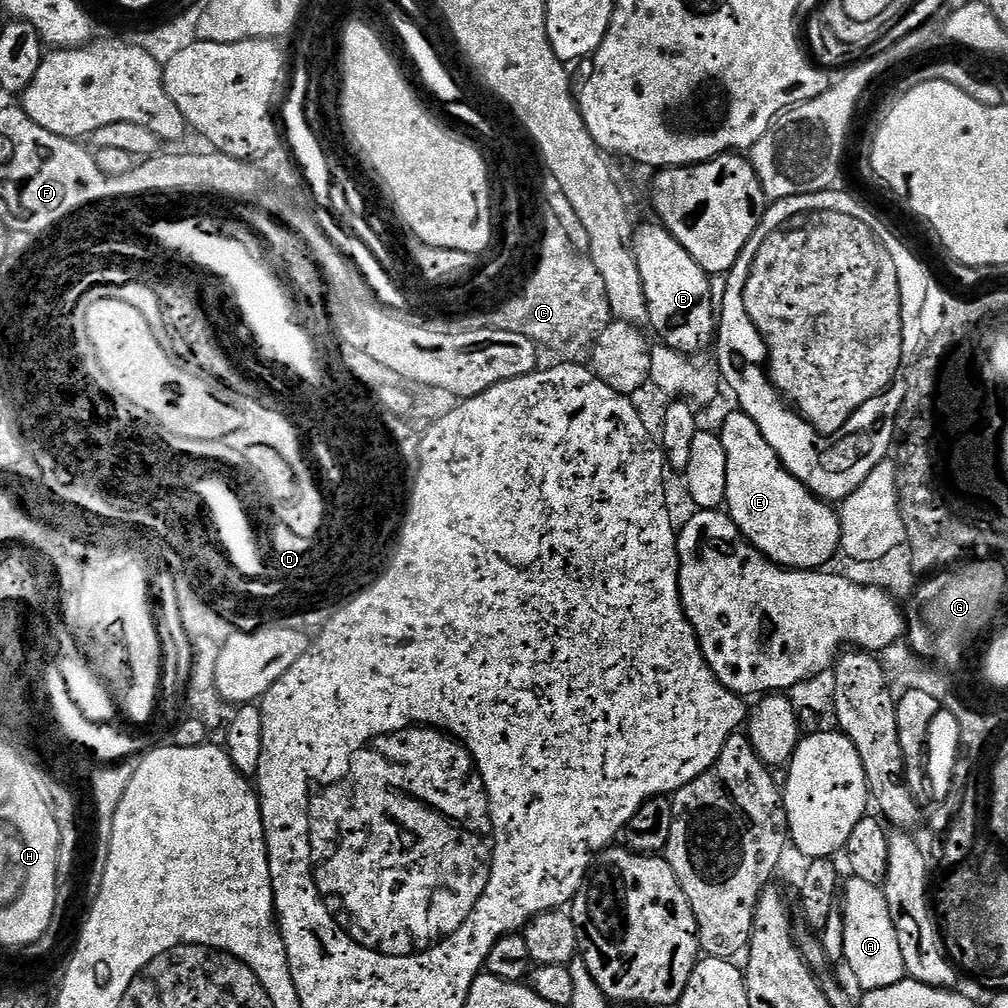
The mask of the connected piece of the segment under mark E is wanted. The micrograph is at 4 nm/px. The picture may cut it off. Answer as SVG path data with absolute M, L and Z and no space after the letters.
M733 410L718 428L722 446L726 446L726 511L738 530L763 556L774 564L793 570L820 570L835 558L840 546L840 513L829 501L815 496L803 482L788 473L780 455L762 438L762 430L745 412Z

